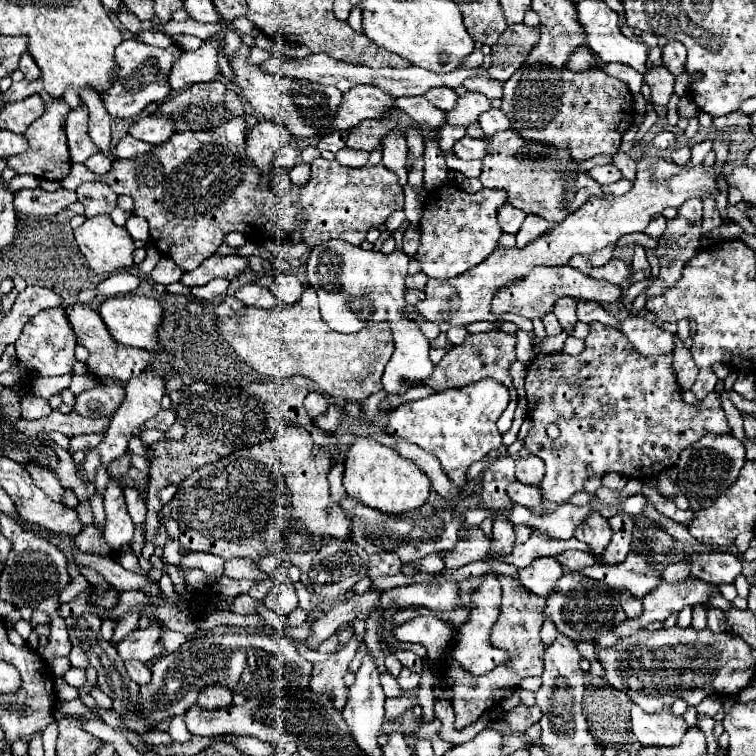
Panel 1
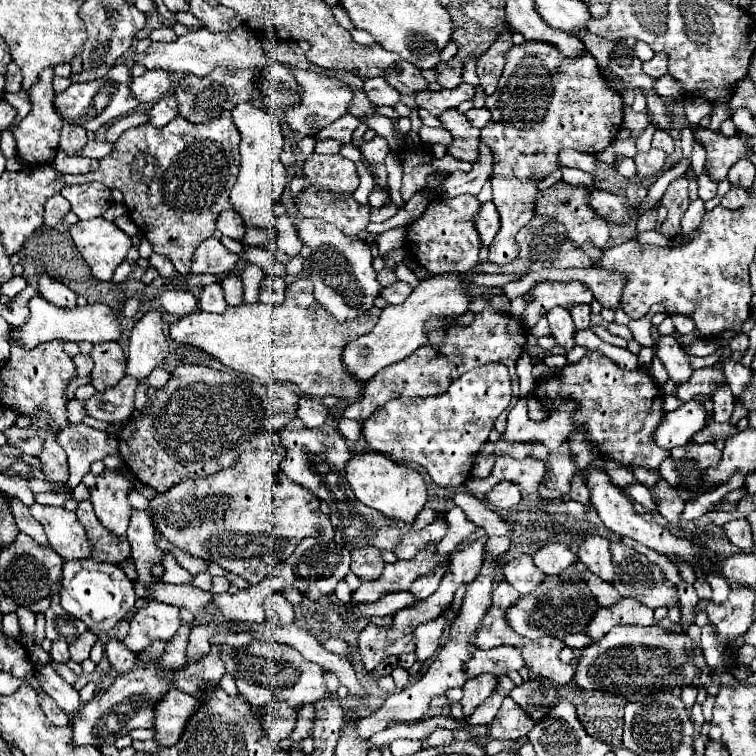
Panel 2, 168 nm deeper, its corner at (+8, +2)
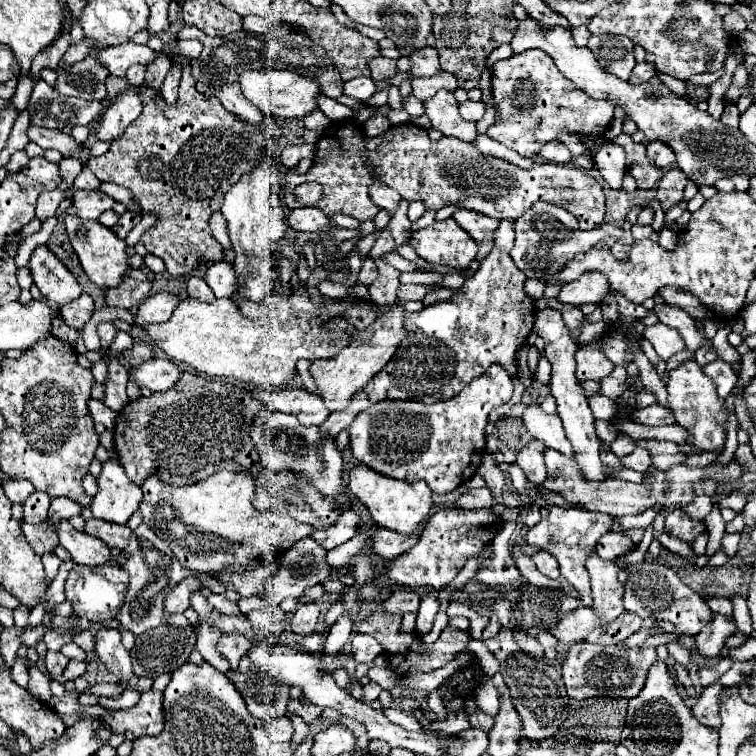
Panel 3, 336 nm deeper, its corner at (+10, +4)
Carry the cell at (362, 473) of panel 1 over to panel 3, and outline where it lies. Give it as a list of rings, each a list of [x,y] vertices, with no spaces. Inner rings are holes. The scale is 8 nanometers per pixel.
[[[358,464],[348,472],[348,488],[350,494],[368,508],[370,516],[378,526],[400,534],[412,534],[432,510],[432,492],[428,484],[420,480],[416,480],[414,484],[406,484],[404,480],[392,480],[390,476],[380,476],[380,472],[372,472],[372,468],[364,468],[364,464]]]

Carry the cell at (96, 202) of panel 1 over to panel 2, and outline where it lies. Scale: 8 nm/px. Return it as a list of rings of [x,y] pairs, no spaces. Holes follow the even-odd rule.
[[[86,182],[80,186],[64,186],[62,196],[72,204],[72,212],[80,220],[98,218],[112,206],[110,190],[102,182]]]

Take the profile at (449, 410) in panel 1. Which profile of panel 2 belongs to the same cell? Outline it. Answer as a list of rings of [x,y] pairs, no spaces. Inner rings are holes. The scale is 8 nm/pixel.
[[[494,362],[466,372],[462,378],[458,378],[458,382],[452,382],[446,394],[416,400],[390,400],[378,406],[374,414],[362,422],[362,436],[370,450],[384,454],[396,464],[418,464],[430,474],[436,486],[456,488],[468,480],[476,456],[488,442],[488,434],[494,428],[494,420],[506,410],[510,400],[512,400],[512,388],[508,368],[504,364]]]

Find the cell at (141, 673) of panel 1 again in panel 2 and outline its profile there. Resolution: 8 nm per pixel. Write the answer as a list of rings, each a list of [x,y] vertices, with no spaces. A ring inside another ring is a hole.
[[[110,638],[106,640],[104,644],[104,652],[106,652],[106,658],[110,662],[110,666],[118,672],[130,672],[136,664],[136,654],[132,650],[128,650],[120,640],[116,638]]]

